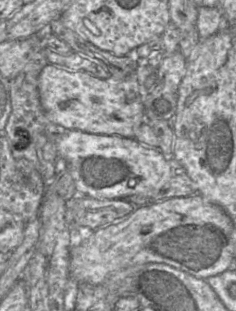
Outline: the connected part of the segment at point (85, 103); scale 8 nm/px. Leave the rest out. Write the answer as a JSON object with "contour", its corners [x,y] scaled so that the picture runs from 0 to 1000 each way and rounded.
{"contour":[[[208,203],[165,238],[161,289],[203,383],[271,412],[263,418],[568,444],[585,408],[614,392],[606,273],[585,267],[581,219],[521,254],[475,244],[419,254],[360,228],[292,225]]]}

